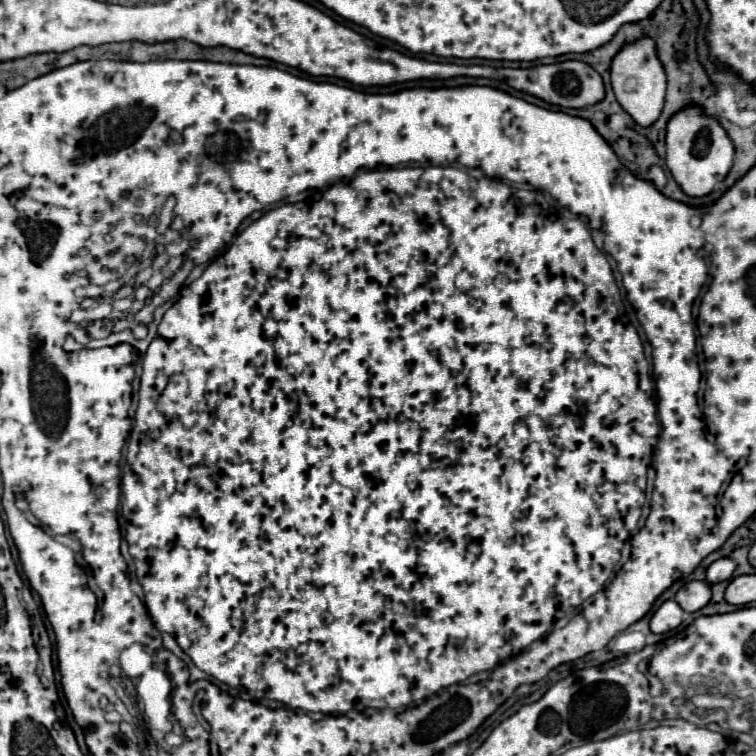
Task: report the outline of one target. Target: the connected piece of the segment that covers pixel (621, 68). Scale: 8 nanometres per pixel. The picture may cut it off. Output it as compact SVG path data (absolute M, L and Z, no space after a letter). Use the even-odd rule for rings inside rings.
M652 38L636 40L636 42L624 46L616 54L616 58L612 62L612 88L614 88L618 104L632 116L632 120L638 126L648 128L650 124L654 124L658 120L662 106L664 106L666 74L656 56L656 46L654 46ZM632 78L634 78L634 82L632 82Z

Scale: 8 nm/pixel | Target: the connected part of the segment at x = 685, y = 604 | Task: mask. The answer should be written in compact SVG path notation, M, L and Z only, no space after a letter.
M690 582L686 586L682 586L676 594L676 602L680 604L682 610L686 612L696 612L700 608L704 608L710 600L712 592L710 592L710 586L706 582Z

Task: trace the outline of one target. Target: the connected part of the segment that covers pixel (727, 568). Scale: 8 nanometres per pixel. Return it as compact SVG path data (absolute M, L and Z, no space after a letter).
M720 558L720 560L716 560L716 562L712 562L712 564L708 566L708 570L706 570L706 582L708 582L708 584L716 584L716 582L730 580L734 568L736 568L734 560L730 560L730 558Z

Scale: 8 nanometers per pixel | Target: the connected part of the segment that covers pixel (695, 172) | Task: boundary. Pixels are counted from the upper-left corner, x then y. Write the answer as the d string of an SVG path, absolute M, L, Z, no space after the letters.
M686 108L686 112L678 112L678 116L670 120L666 132L666 148L666 166L670 168L676 184L690 198L708 196L732 168L734 146L720 122L710 116L698 116L698 112L690 112L690 108Z

